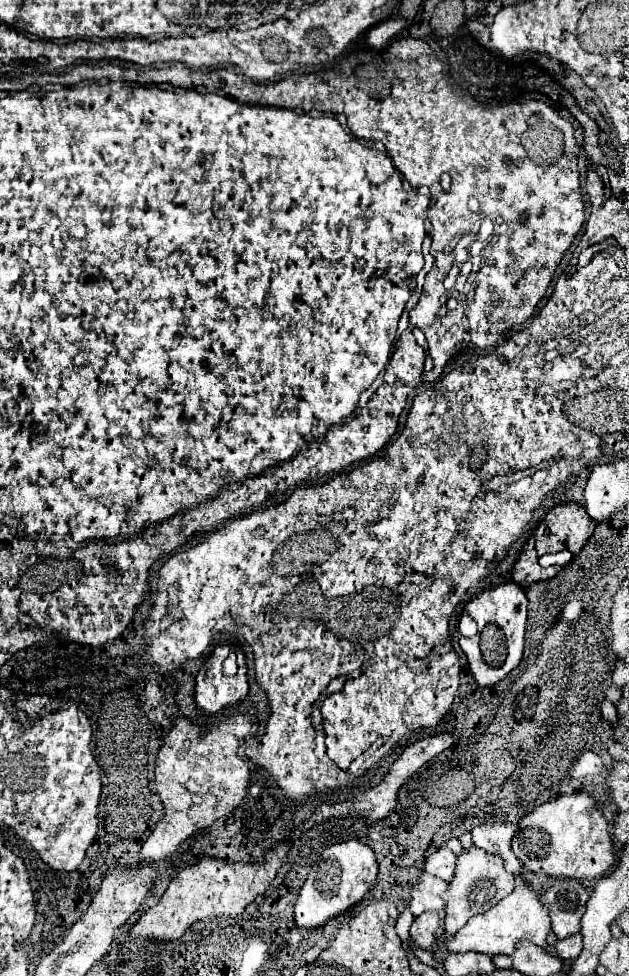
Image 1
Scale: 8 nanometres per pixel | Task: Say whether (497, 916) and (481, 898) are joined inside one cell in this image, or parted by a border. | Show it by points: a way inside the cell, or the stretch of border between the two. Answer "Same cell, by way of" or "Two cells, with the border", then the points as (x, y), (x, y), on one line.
Two cells, with the border (445, 936), (456, 934), (468, 922), (470, 917), (486, 912), (494, 907), (494, 905), (497, 905), (502, 899), (505, 899), (515, 889), (517, 881)

